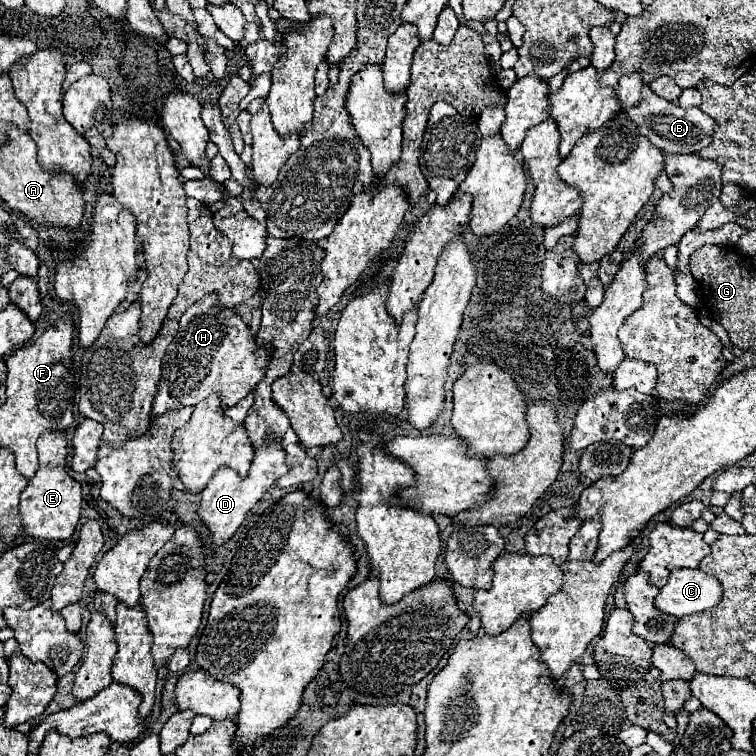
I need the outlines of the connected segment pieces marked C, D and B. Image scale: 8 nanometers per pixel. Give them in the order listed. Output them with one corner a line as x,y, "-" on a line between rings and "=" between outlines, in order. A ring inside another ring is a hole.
672,570
668,584
660,588
656,608
670,616
688,616
714,608
722,600
720,582
702,570
=
272,440
270,444
264,444
262,448
256,448
256,458
254,458
254,462
250,466
250,472
246,476
238,476
238,472
234,472
232,468
220,468
212,476
210,484
206,484
206,488
202,490
198,516
208,526
214,548
224,544
226,540
230,540
234,536
234,532
238,530
238,526
242,524
246,514
254,508
254,504
288,470
290,470
290,466
286,462
286,452
282,448
282,440
=
640,74
622,76
622,80
616,86
616,94
618,94
618,100
622,102
622,110
630,116
630,120
638,124
640,132
648,136
650,142
658,146
664,154
694,154
710,144
710,136
714,134
716,120
712,120
708,114
704,114
696,106
680,108
678,104
662,100
660,96
654,96
650,86
642,82

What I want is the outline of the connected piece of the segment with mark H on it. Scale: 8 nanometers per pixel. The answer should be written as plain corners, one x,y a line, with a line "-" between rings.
208,294
180,318
178,334
162,360
162,378
152,416
160,416
170,408
194,406
212,392
220,394
222,408
226,410
258,386
268,362
270,346
258,344
250,326
234,310
218,304
216,294

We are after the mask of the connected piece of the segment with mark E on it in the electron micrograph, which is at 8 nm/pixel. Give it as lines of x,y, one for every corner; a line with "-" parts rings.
54,430
44,432
38,438
36,446
38,446
40,466
36,474
30,478
28,488
20,496
20,516
24,532
38,540
68,540
74,534
76,524
80,520
82,488
66,472
66,456
68,456
66,432
54,432

